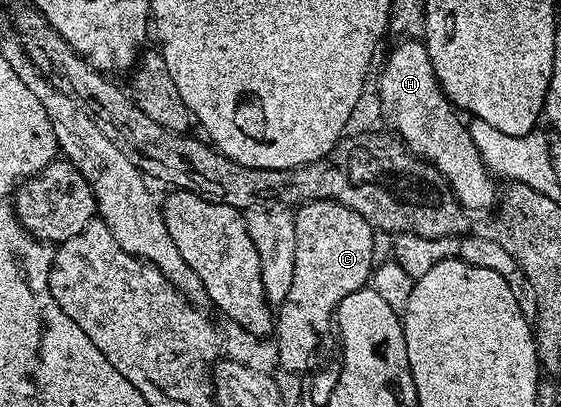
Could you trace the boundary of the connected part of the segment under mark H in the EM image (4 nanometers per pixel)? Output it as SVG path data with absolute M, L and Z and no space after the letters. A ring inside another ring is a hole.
M408 37L398 42L400 43L389 53L380 73L380 111L384 114L385 121L393 127L389 128L413 155L433 164L465 210L480 211L488 208L491 210L498 199L498 187L496 191L493 183L495 180L476 149L467 124L460 121L459 117L461 118L461 116L455 111L440 87L437 75L434 73L433 62L430 61L429 51L423 40Z

